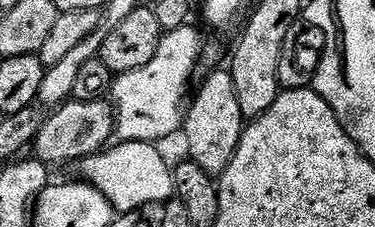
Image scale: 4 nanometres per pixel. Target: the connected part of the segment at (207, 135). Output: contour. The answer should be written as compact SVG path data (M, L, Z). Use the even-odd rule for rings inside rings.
M215 69L208 75L211 76L200 85L195 100L193 95L186 108L181 135L182 138L187 138L187 151L191 154L188 155L190 162L201 165L201 169L219 177L237 153L245 120L241 113L241 105L237 105L237 88L233 85L230 70Z

